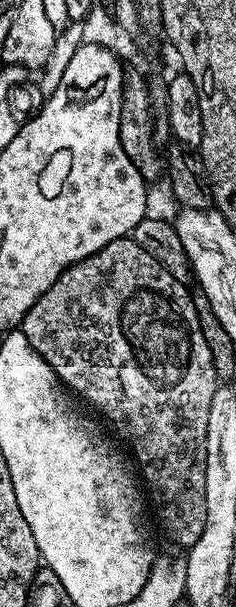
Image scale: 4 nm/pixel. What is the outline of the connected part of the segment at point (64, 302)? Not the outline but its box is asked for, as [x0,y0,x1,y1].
[21,239,217,547]

